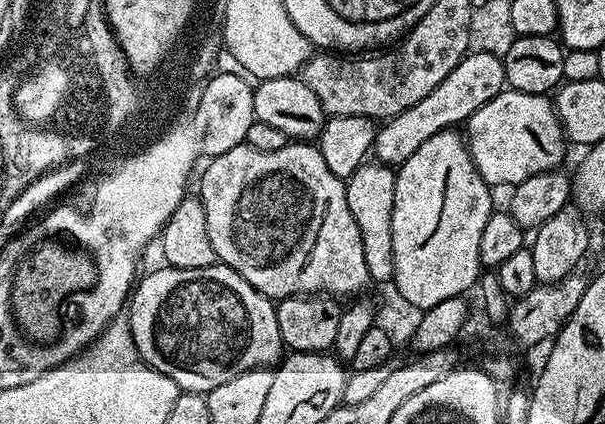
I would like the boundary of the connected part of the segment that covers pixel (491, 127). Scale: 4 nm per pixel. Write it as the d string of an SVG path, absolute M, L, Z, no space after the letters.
M511 87L505 88L503 93L490 99L490 103L474 111L474 115L466 122L467 129L468 154L472 156L476 169L489 187L497 187L496 185L515 187L536 173L555 170L559 166L556 164L564 157L566 134L563 125L560 124L560 118L556 115L556 106L547 96L539 93L523 93Z

